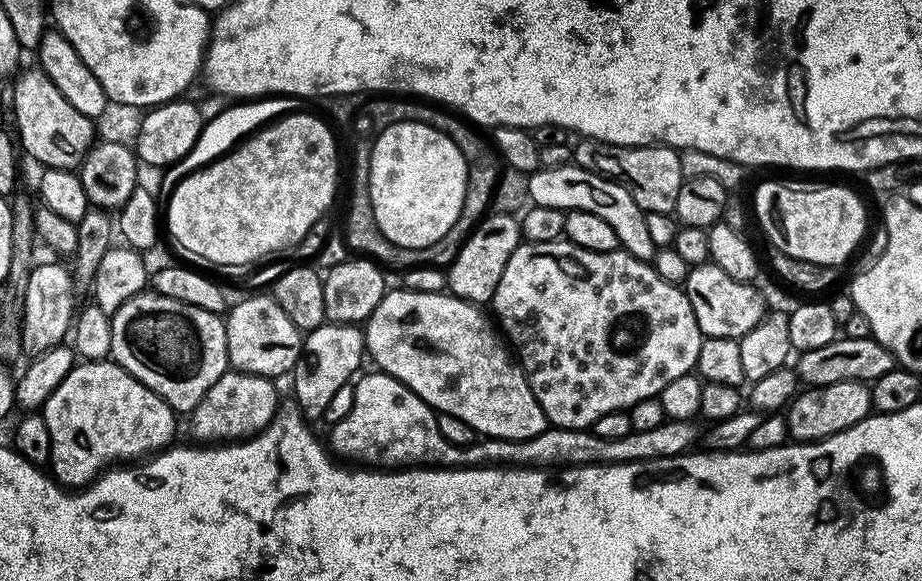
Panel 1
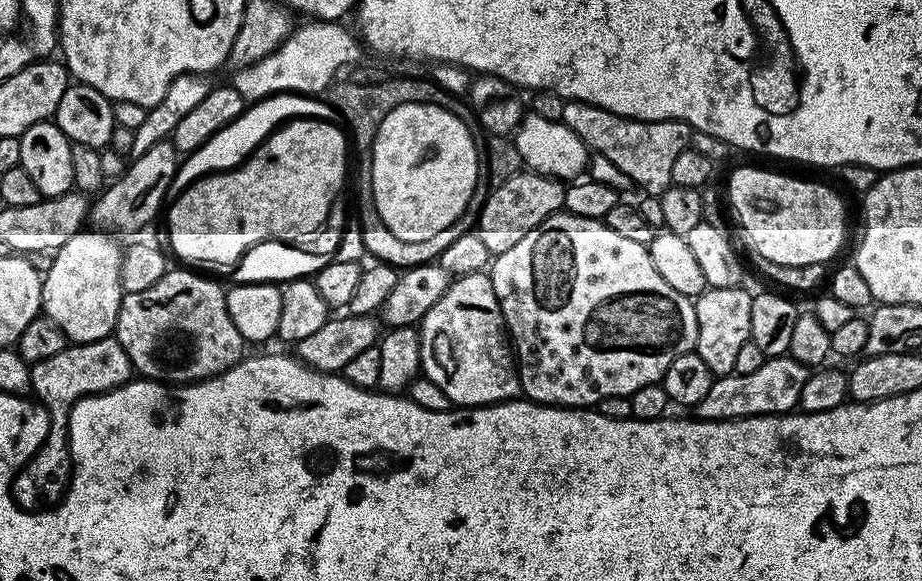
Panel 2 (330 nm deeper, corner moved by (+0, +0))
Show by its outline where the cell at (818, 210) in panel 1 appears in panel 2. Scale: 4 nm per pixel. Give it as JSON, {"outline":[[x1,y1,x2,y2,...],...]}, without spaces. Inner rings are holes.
{"outline":[[736,168,732,172,732,177,728,180,728,196,726,192,726,200,728,203,728,200,730,203,732,203,732,208,734,211,736,211,736,216,738,219,740,219,740,224,742,227,744,227,744,232,746,235,748,235,748,240,750,243,752,243,752,248,754,251,757,252,757,257,759,257,760,260,769,260,770,262,778,262,778,266,794,266,797,268,798,266,810,266,811,264,823,264,827,265,829,263,828,260,832,260,835,258,836,255,840,252,840,247,844,244,844,204,842,201,840,201,840,196,838,193,835,192,832,188,827,188,824,184,815,184,812,180,799,180,796,176,783,176,780,172,767,172,764,168]]}

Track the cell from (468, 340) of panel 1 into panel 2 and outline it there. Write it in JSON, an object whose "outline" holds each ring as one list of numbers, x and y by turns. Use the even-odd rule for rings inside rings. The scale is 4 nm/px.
{"outline":[[487,271,455,277,446,294,430,306,418,331,423,379,434,382,453,405,478,408,481,404,515,400,521,395,518,365]]}

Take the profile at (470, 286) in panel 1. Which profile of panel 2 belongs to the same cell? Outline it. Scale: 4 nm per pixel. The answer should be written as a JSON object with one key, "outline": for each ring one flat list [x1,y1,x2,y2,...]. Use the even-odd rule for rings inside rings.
{"outline":[[521,170,514,178,495,185,489,191,488,201,478,221,478,233,486,250,492,254,510,250,510,246,526,238,526,234,530,234,530,230,534,230,534,226,541,224,547,216,561,211,564,206,564,189,565,185,561,181,527,170]]}

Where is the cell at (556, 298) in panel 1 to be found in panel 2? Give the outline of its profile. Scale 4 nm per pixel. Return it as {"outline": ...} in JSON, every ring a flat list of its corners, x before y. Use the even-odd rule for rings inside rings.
{"outline":[[563,210,547,216,541,224,534,226,534,230,530,230,530,234,526,234,526,238,510,246,510,250,499,253,491,261,490,275,494,294,500,303,500,313,504,319,506,335,514,349,520,373,521,393,536,404,550,404,558,408,591,409,606,398,632,396,634,390,642,390,642,386,661,383,666,370,670,370,670,362,674,362,674,358,695,349,698,334,695,303,689,297,678,294,678,290,673,290,662,279,662,274,658,274,654,266,647,244,622,238,616,231,610,230,610,226,606,226,599,220,572,216]]}

